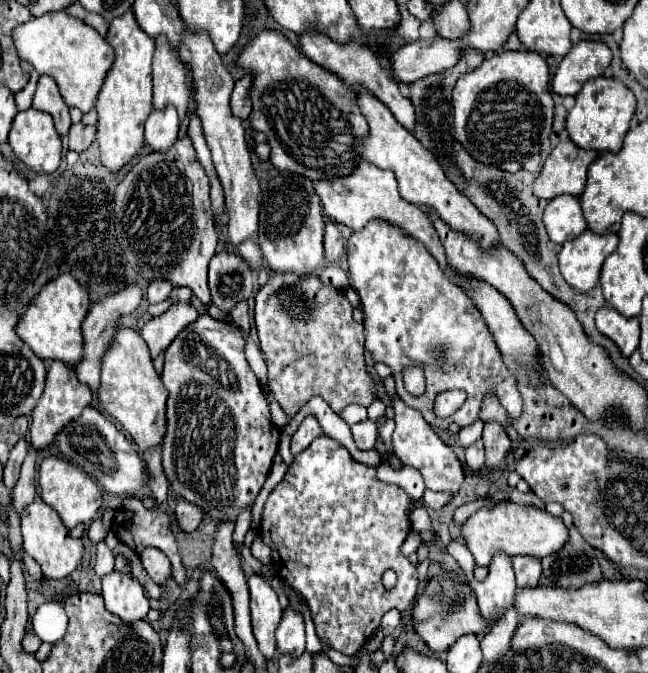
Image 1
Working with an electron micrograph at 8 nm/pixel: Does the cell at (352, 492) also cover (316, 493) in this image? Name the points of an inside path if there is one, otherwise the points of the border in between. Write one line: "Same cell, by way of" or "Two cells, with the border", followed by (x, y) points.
Same cell, by way of (348, 498)

